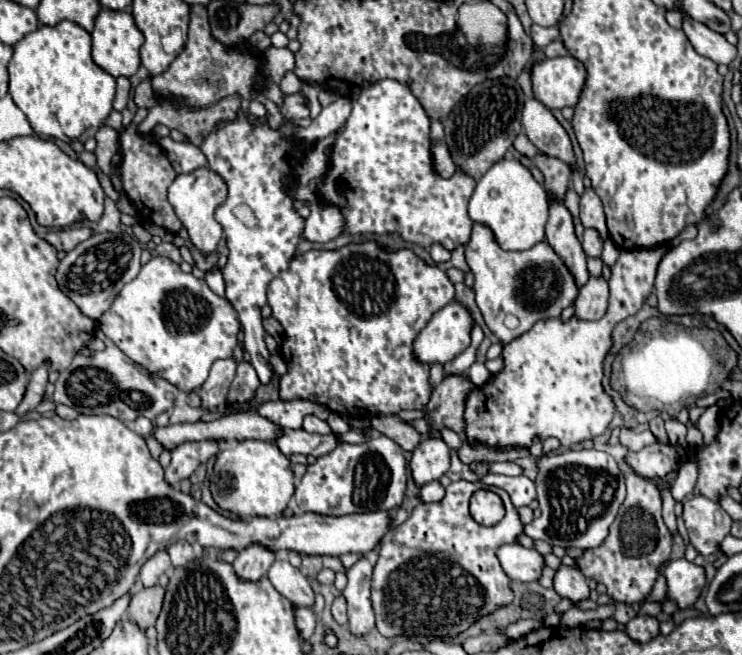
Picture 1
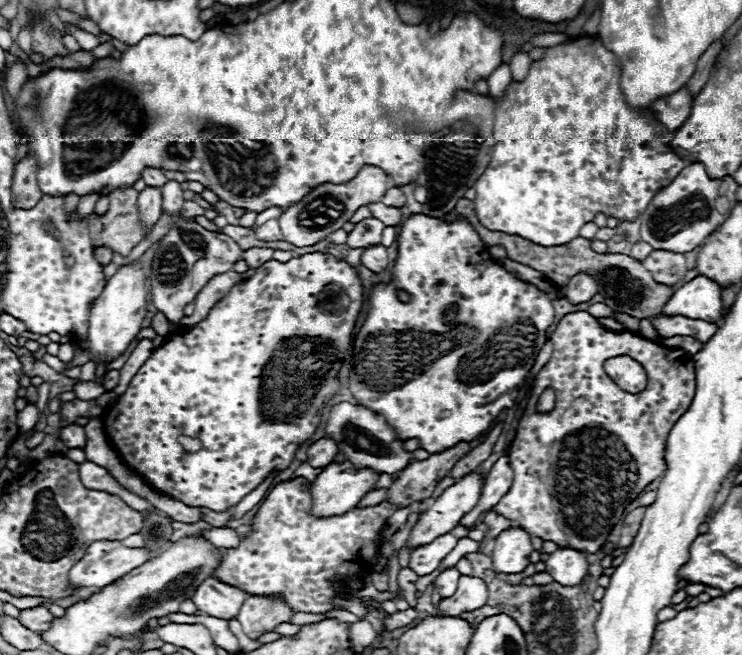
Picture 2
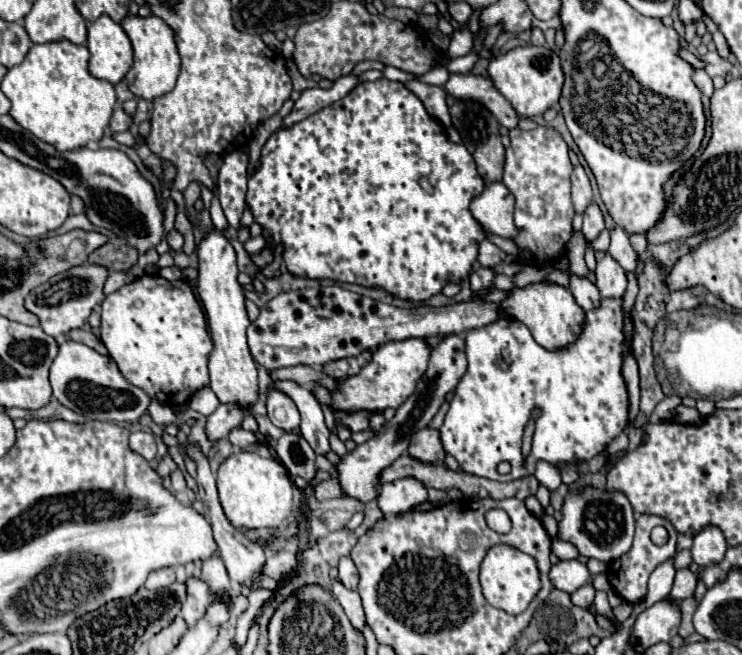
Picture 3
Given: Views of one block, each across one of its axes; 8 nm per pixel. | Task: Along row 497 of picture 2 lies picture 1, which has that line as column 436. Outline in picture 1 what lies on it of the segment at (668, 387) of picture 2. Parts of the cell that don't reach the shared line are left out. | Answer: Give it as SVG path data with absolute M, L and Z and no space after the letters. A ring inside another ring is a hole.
M466 480L452 482L446 488L446 496L442 502L420 504L418 508L414 508L414 512L408 516L408 520L404 524L400 524L396 530L392 530L388 538L382 540L378 562L374 566L372 606L376 612L378 632L386 638L396 638L396 636L456 638L458 634L468 630L474 622L478 622L482 616L492 614L492 610L500 608L500 606L508 606L508 602L512 602L514 594L510 588L510 578L508 578L508 574L504 574L504 570L496 558L496 550L502 544L518 542L518 536L522 532L524 532L524 526L518 518L514 504L510 502L510 496L502 488L496 488L496 486L488 488L482 482L466 482ZM480 488L498 494L506 506L506 516L494 526L478 524L468 510L472 494Z

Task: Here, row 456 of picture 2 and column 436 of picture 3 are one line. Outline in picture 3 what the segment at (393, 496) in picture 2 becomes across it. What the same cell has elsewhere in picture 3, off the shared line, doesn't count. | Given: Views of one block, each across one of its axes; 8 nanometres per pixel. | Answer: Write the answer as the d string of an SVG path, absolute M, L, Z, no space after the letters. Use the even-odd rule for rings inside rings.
M424 428L412 436L408 454L420 458L422 462L444 462L444 448L440 442L440 432L434 428Z

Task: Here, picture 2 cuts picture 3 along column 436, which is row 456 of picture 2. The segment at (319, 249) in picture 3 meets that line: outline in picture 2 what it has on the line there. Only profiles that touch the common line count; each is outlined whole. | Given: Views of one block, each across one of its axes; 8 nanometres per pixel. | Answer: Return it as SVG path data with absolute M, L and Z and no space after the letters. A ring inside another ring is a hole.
M304 254L298 258L292 258L288 262L268 260L262 264L254 276L242 280L240 284L232 286L230 292L212 306L208 316L196 324L192 330L176 330L168 334L166 342L152 352L152 356L146 360L146 364L138 370L138 374L132 378L128 390L124 396L120 396L112 406L106 408L102 414L102 420L106 424L106 434L112 440L112 444L118 448L122 460L128 464L128 468L138 474L140 478L148 480L156 490L170 494L172 498L194 506L194 508L210 508L216 512L224 512L232 506L236 506L246 494L250 494L258 484L264 482L264 478L272 470L284 470L290 466L296 450L304 440L308 440L314 430L318 428L322 420L322 410L326 402L334 396L338 390L338 370L348 362L350 358L350 338L352 328L356 322L356 316L362 308L362 284L356 274L356 270L344 262L336 260L330 254ZM178 436L190 436L198 438L202 442L198 452L188 452L178 442Z

